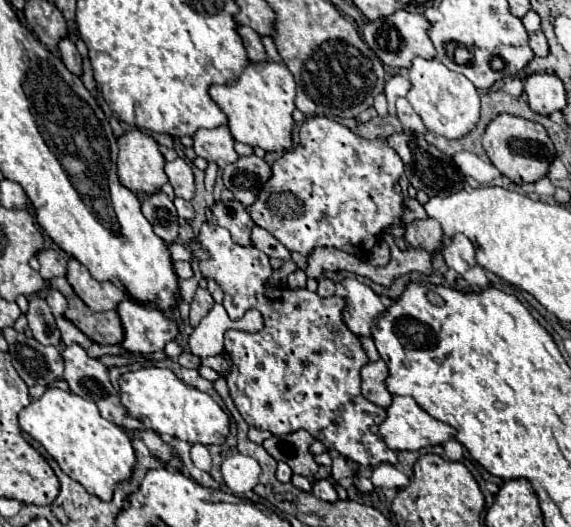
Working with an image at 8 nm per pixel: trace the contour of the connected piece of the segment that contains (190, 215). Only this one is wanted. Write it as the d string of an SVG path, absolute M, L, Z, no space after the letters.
M176 197L176 199L174 199L174 205L176 205L176 209L178 209L178 217L182 217L182 219L186 219L186 221L192 221L192 219L194 219L194 209L192 209L192 203L190 203L190 201Z

